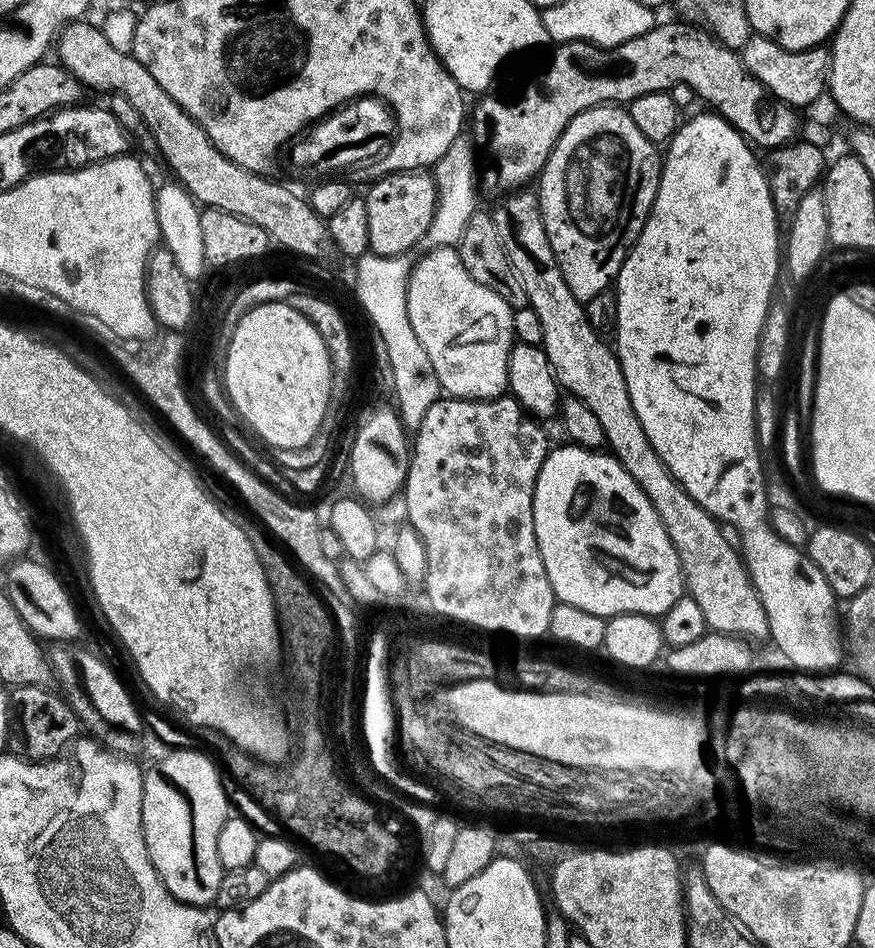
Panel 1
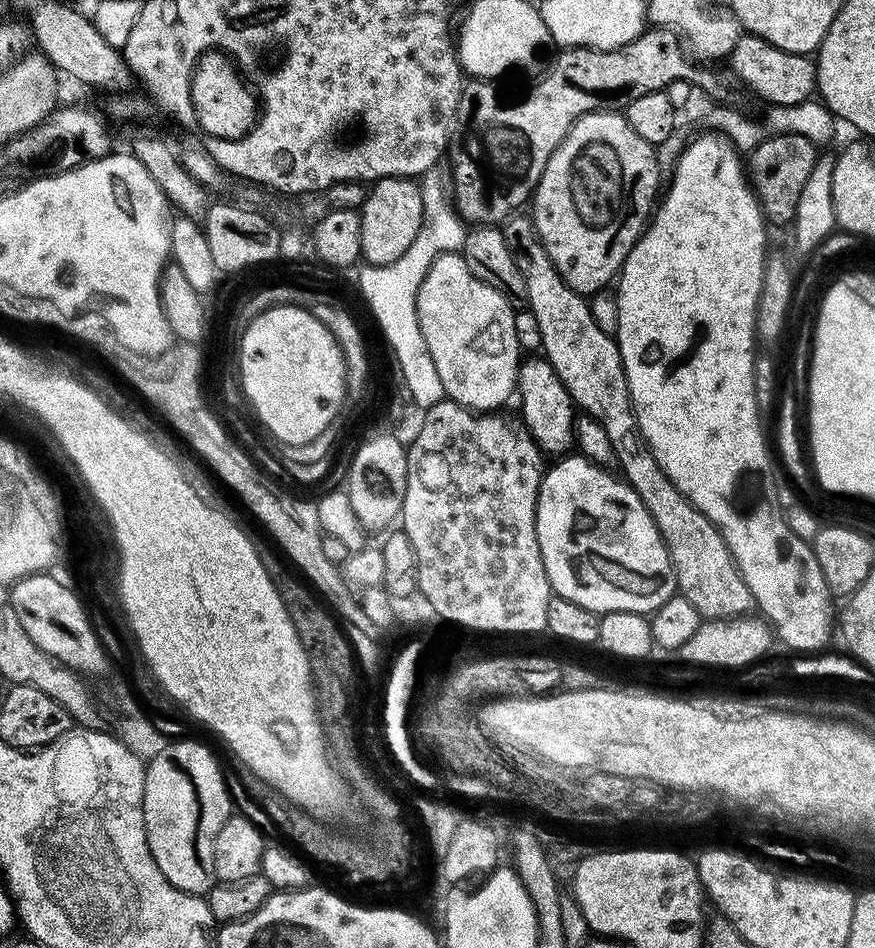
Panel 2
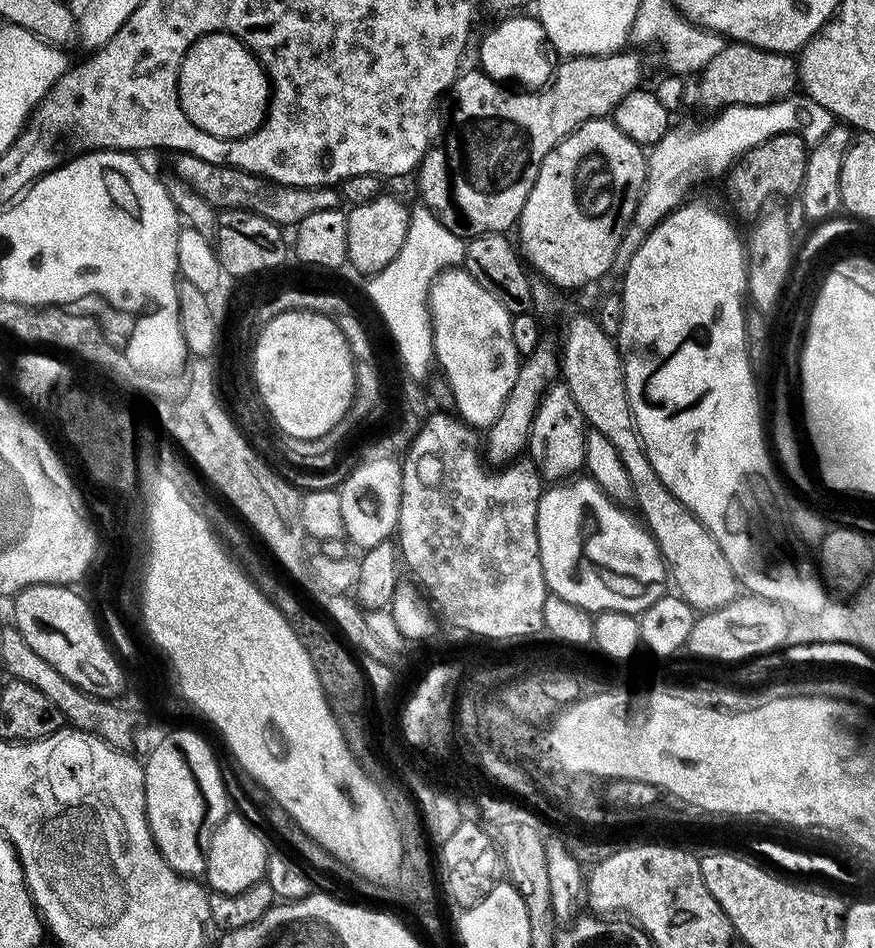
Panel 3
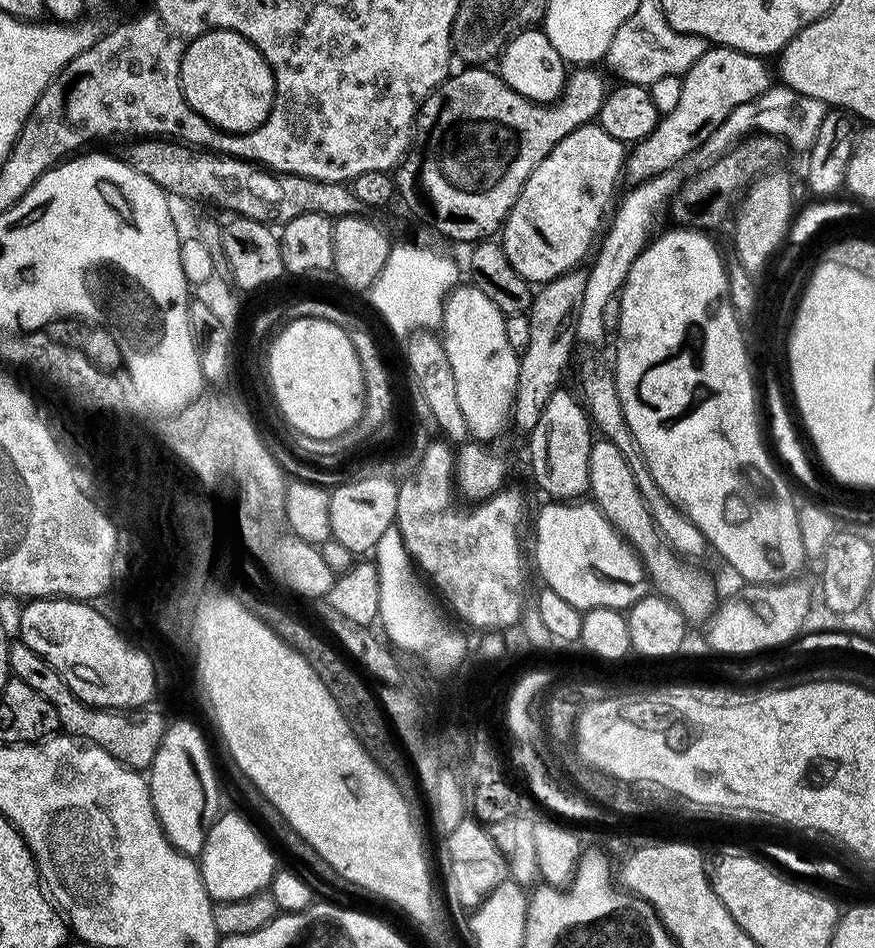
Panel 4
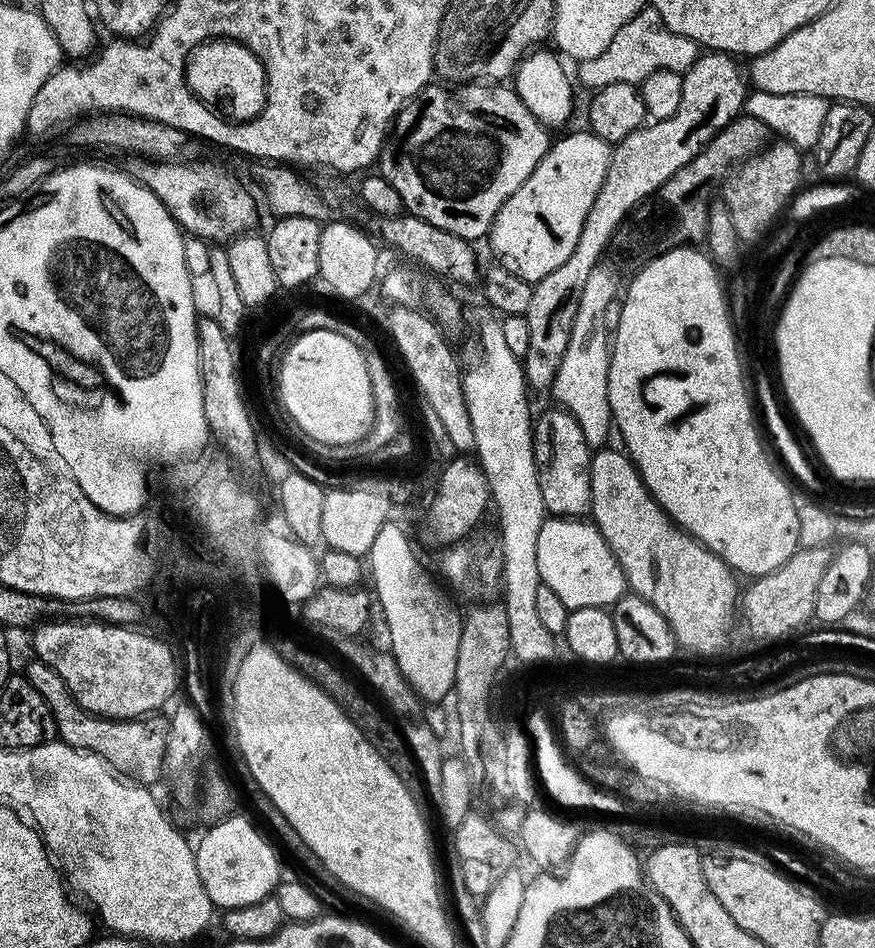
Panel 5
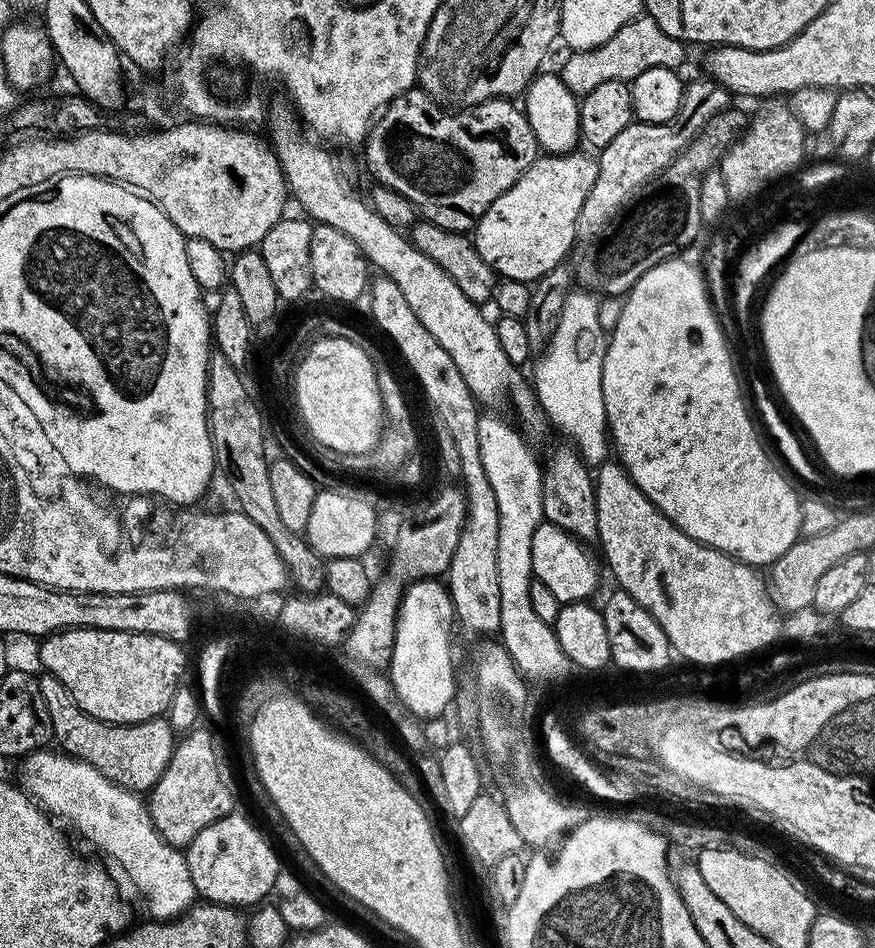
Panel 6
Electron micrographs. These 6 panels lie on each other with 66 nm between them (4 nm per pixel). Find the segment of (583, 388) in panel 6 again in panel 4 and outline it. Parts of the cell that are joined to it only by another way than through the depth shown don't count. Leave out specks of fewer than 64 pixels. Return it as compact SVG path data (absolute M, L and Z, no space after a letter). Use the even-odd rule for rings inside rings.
M675 171L663 172L648 180L637 183L634 191L621 197L617 208L613 211L607 230L603 233L595 251L592 268L587 271L586 291L583 295L582 307L576 319L576 332L579 341L598 342L605 339L605 323L603 311L610 298L617 295L624 287L625 279L632 269L633 263L641 255L650 240L648 236L656 214L671 201L680 190L682 183ZM613 219L613 220L612 220ZM608 232L608 233L607 233ZM596 256L596 258L595 258Z

